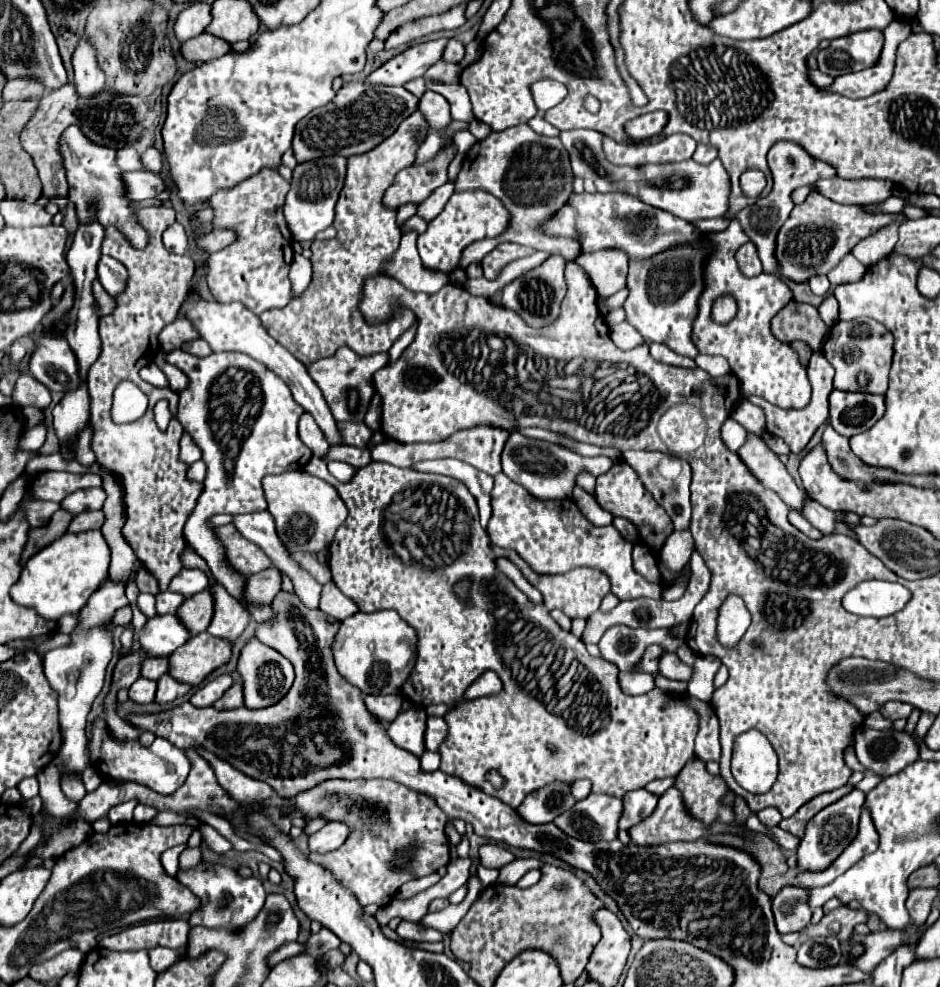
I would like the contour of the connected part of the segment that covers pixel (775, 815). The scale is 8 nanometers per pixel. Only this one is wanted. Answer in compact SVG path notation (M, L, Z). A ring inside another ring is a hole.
M767 807L767 809L759 811L759 813L757 813L757 817L759 817L759 821L761 821L763 825L767 825L767 827L779 825L779 821L781 821L779 811L777 811L777 809L773 809L773 807Z

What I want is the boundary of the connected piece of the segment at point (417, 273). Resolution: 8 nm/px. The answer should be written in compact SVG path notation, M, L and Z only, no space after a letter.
M405 231L401 237L399 251L393 259L389 259L389 263L385 263L385 267L387 273L397 279L405 289L415 293L435 293L445 283L449 283L449 273L427 269L421 263L421 257L417 253L417 237L417 231Z

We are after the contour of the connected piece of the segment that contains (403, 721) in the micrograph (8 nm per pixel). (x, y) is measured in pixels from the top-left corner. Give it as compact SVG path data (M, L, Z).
M413 707L409 711L401 711L397 719L387 727L387 733L397 747L421 757L425 751L425 721L425 709Z

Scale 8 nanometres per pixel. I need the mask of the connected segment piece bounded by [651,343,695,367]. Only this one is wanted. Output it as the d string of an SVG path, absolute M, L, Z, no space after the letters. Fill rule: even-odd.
M651 343L651 357L655 361L669 363L669 365L677 365L677 367L695 367L695 361L693 359L683 357L683 355L677 355L665 343Z

